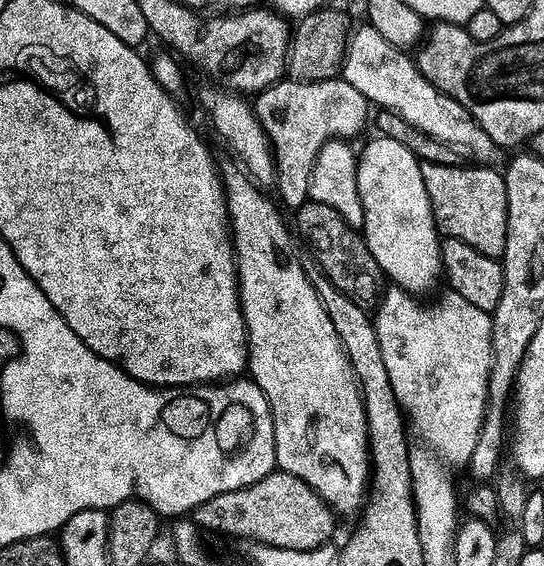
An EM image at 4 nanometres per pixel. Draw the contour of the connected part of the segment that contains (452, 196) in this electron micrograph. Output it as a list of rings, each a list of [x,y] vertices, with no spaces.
[[[456,164],[425,165],[426,185],[428,186],[430,200],[434,206],[434,217],[438,221],[441,231],[447,237],[460,239],[472,246],[480,255],[502,258],[505,247],[508,246],[509,232],[509,194],[505,175],[490,166],[459,166]]]

